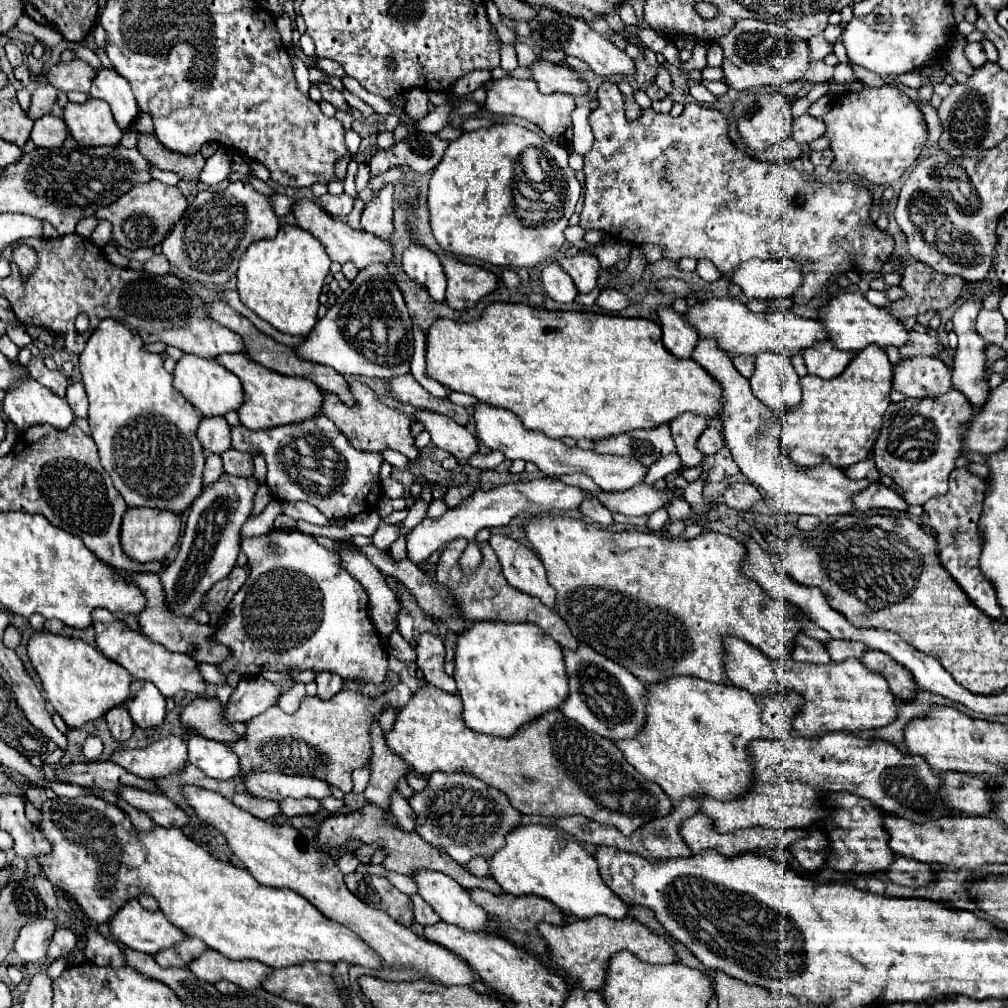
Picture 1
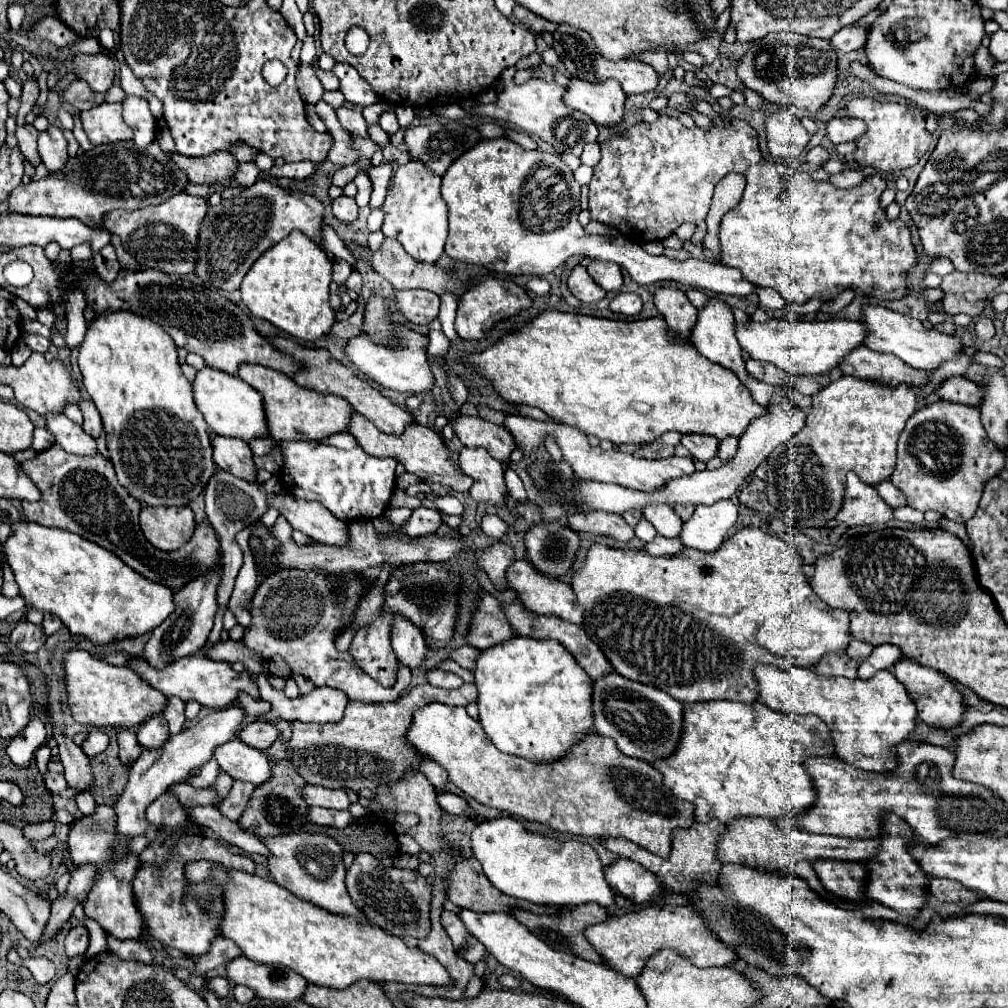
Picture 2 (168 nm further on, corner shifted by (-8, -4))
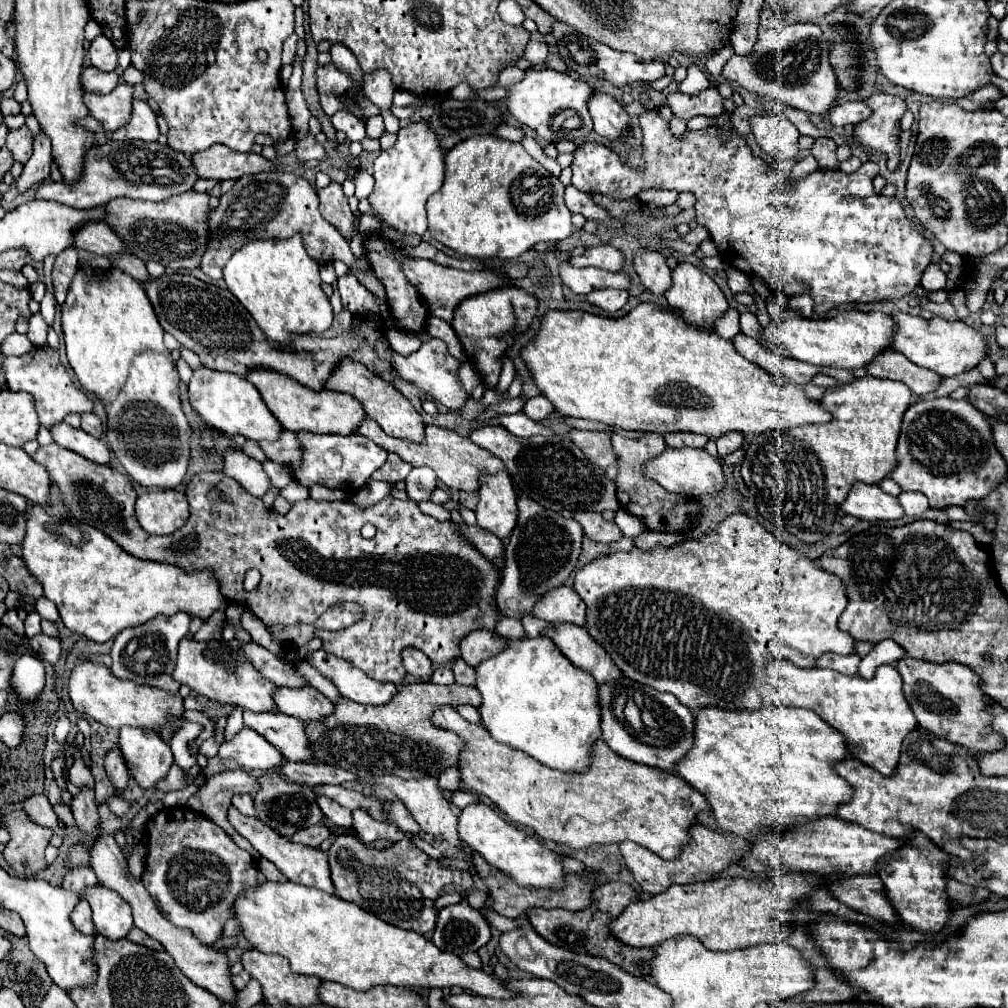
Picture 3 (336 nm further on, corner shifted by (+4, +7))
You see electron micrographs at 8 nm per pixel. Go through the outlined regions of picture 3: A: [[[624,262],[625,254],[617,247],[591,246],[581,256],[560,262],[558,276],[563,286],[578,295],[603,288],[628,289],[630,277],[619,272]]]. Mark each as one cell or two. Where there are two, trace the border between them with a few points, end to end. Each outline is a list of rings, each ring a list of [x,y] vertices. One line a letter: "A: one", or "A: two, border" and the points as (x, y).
A: two, border (569, 260), (572, 264), (578, 266), (595, 266), (608, 271), (618, 272)

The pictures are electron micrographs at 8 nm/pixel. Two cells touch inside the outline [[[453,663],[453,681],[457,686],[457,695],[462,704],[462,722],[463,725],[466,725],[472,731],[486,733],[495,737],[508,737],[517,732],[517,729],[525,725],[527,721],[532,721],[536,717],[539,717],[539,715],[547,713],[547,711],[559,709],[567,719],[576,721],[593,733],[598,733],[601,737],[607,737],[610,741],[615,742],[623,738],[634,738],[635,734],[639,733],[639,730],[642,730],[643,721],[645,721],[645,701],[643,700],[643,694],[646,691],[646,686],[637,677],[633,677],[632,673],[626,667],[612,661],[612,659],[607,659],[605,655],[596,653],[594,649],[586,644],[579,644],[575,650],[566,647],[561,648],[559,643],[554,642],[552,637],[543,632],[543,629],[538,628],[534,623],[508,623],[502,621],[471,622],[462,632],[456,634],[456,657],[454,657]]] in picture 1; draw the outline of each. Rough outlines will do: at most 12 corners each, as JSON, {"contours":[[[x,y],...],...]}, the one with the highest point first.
{"contours":[[[471,622],[453,663],[463,725],[508,737],[559,709],[561,645]],[[589,645],[562,648],[559,711],[610,741],[634,738],[646,691]]]}

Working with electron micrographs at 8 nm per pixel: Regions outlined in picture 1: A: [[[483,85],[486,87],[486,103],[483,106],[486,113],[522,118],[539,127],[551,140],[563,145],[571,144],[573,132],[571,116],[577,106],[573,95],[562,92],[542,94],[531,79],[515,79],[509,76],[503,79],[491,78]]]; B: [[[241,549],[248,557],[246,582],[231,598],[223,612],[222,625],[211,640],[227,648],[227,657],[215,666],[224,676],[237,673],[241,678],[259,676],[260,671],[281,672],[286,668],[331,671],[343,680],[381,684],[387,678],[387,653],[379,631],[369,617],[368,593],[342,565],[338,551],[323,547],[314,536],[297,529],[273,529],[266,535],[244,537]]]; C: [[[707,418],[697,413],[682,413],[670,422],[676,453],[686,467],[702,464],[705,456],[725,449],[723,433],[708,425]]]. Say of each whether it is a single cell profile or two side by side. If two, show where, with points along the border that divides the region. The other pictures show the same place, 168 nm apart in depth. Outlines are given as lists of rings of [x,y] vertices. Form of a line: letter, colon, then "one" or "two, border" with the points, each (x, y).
A: one
B: one
C: two, border (707, 424), (695, 442), (696, 447), (705, 455)

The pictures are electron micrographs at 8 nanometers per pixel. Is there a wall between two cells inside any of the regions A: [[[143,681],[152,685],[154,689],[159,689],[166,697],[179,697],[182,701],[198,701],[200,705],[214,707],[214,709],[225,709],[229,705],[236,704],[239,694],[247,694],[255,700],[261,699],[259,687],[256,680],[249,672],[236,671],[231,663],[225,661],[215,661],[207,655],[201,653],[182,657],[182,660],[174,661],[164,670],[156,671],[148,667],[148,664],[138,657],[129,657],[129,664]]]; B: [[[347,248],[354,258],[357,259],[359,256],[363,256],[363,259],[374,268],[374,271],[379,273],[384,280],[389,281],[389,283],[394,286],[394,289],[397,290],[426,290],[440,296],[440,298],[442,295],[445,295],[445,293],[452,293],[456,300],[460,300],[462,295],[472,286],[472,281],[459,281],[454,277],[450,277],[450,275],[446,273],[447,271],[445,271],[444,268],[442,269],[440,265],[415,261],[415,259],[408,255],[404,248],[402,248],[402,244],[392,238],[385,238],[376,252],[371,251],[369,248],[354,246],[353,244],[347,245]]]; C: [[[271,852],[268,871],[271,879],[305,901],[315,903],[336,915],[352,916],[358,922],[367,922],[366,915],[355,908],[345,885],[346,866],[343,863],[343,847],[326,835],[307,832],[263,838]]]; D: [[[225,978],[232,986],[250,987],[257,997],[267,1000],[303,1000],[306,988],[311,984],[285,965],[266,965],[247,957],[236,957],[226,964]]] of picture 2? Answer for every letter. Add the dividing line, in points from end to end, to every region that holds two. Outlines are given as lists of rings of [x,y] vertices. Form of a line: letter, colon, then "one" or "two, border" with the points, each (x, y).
A: one
B: one
C: one
D: one

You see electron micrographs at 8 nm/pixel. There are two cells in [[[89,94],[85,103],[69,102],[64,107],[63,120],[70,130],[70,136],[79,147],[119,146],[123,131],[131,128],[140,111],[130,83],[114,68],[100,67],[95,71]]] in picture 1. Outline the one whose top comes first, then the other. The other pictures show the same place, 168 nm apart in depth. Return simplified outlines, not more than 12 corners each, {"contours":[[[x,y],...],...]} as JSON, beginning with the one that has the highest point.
{"contours":[[[114,68],[95,71],[89,94],[110,105],[118,128],[140,110],[130,83]],[[69,102],[63,120],[79,147],[119,146],[110,105]]]}

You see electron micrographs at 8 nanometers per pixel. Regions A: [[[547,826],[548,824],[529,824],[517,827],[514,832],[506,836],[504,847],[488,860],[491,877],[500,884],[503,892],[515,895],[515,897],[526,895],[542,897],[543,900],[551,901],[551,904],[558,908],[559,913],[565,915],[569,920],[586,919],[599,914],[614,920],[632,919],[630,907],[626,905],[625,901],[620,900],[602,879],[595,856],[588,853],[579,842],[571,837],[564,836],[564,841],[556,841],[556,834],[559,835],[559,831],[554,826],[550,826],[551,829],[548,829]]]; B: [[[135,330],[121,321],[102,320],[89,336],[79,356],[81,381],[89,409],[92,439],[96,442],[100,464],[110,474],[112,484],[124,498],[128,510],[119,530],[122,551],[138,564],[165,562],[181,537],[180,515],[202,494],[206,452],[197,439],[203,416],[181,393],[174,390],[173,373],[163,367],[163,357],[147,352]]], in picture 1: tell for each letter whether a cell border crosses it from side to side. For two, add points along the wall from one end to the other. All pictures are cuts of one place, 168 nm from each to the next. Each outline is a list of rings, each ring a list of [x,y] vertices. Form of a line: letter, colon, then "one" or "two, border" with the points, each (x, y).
A: one
B: two, border (128, 508), (136, 506), (153, 507), (169, 510), (179, 516)

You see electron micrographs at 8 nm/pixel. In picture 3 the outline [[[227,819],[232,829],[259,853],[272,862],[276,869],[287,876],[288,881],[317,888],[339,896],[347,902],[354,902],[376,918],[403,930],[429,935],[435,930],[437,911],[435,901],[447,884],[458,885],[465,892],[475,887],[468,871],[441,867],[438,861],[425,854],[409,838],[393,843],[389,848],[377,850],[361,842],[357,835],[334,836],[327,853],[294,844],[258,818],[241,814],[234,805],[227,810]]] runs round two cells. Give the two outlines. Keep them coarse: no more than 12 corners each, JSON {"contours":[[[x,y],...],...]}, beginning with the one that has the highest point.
{"contours":[[[228,807],[232,829],[288,881],[335,894],[327,853]],[[334,836],[335,896],[403,930],[435,930],[447,884],[475,887],[409,838]]]}

